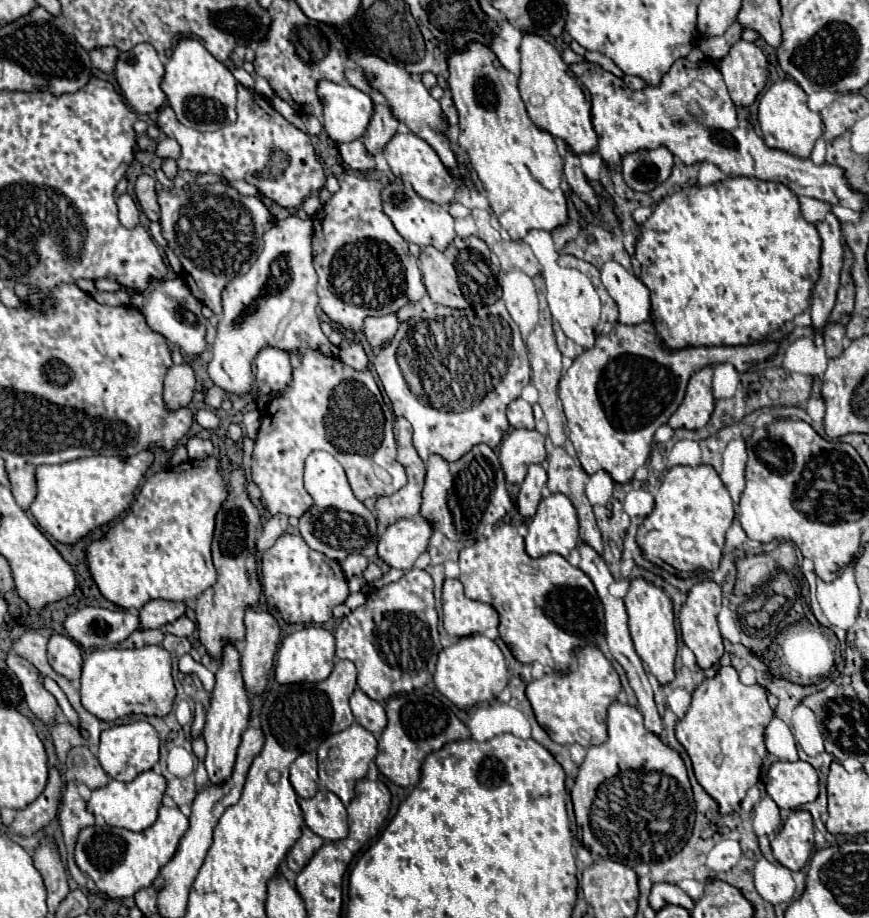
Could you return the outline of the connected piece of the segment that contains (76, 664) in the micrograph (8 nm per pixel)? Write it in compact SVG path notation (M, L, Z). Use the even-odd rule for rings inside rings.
M54 633L48 641L48 663L58 675L78 681L82 673L82 649L70 637Z

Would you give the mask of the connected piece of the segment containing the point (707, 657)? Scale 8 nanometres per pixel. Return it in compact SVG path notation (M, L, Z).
M702 581L694 585L694 589L688 593L688 601L680 611L682 639L696 655L696 663L700 669L710 669L724 655L724 645L722 645L720 631L718 631L718 623L716 623L716 615L720 607L722 607L722 589L714 581Z

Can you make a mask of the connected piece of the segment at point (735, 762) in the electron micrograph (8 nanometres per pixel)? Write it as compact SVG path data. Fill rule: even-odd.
M722 667L714 679L696 687L688 713L676 723L676 739L686 749L698 783L718 803L720 815L734 813L746 791L758 783L766 757L764 729L772 717L766 689L762 685L742 685L734 667Z

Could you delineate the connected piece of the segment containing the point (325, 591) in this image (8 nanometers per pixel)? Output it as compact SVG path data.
M284 533L272 549L262 555L262 591L266 603L280 613L288 625L322 625L332 619L332 609L342 605L350 595L346 577L336 561L328 561L322 553L308 549L298 533Z

